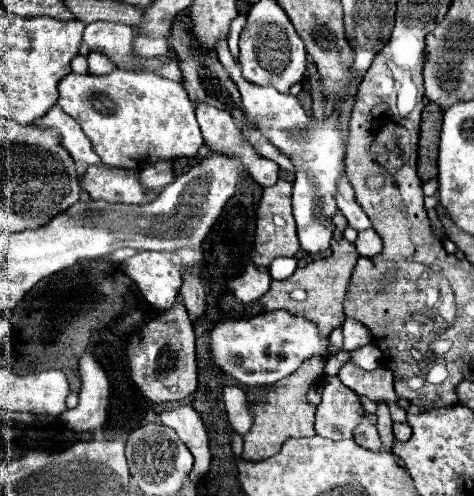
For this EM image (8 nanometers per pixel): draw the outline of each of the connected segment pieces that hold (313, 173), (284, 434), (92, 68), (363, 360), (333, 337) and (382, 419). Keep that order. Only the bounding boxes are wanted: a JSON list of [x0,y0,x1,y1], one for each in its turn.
[[217,40,349,254],[243,356,325,462],[87,52,115,76],[351,344,381,370],[329,327,344,355],[377,404,393,450]]

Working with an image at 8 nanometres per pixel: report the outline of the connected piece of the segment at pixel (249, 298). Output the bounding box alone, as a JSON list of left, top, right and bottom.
[229,264,271,302]

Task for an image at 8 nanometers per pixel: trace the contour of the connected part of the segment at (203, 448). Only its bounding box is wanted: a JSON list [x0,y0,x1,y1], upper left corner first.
[159,406,211,476]

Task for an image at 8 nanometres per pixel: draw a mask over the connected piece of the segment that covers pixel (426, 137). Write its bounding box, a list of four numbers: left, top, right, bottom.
[417,102,443,182]

